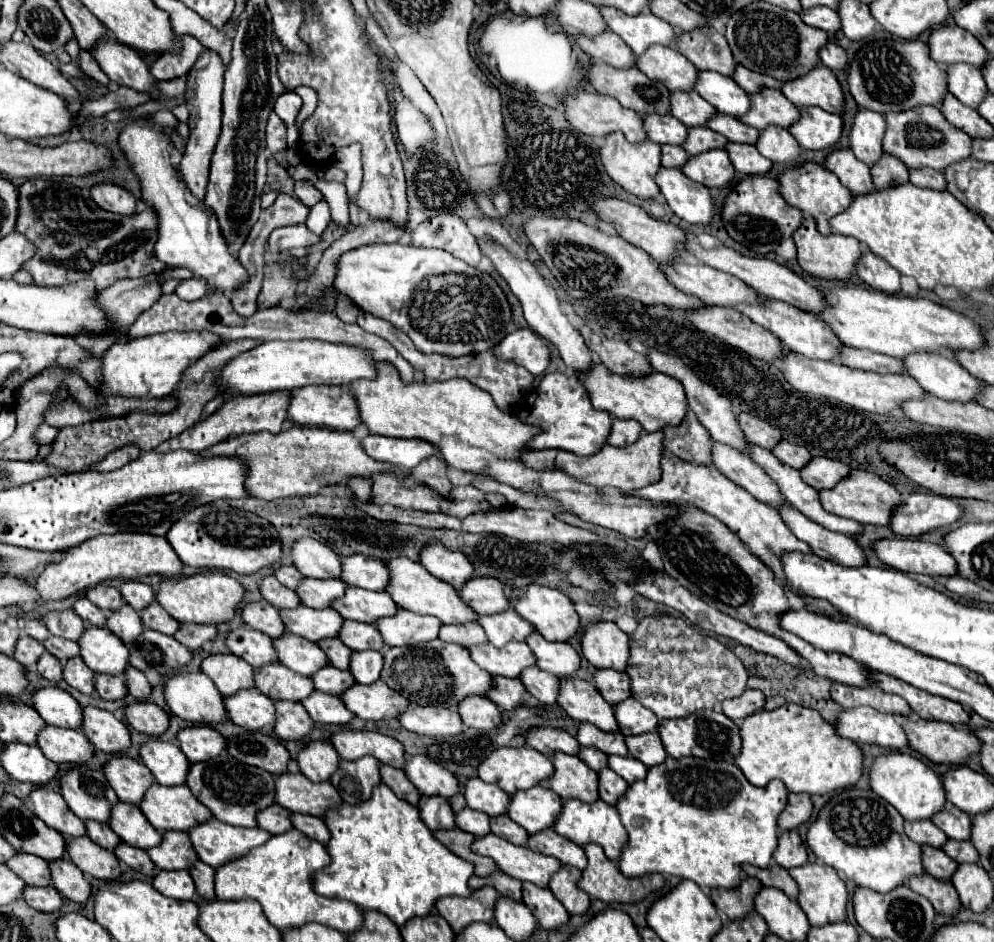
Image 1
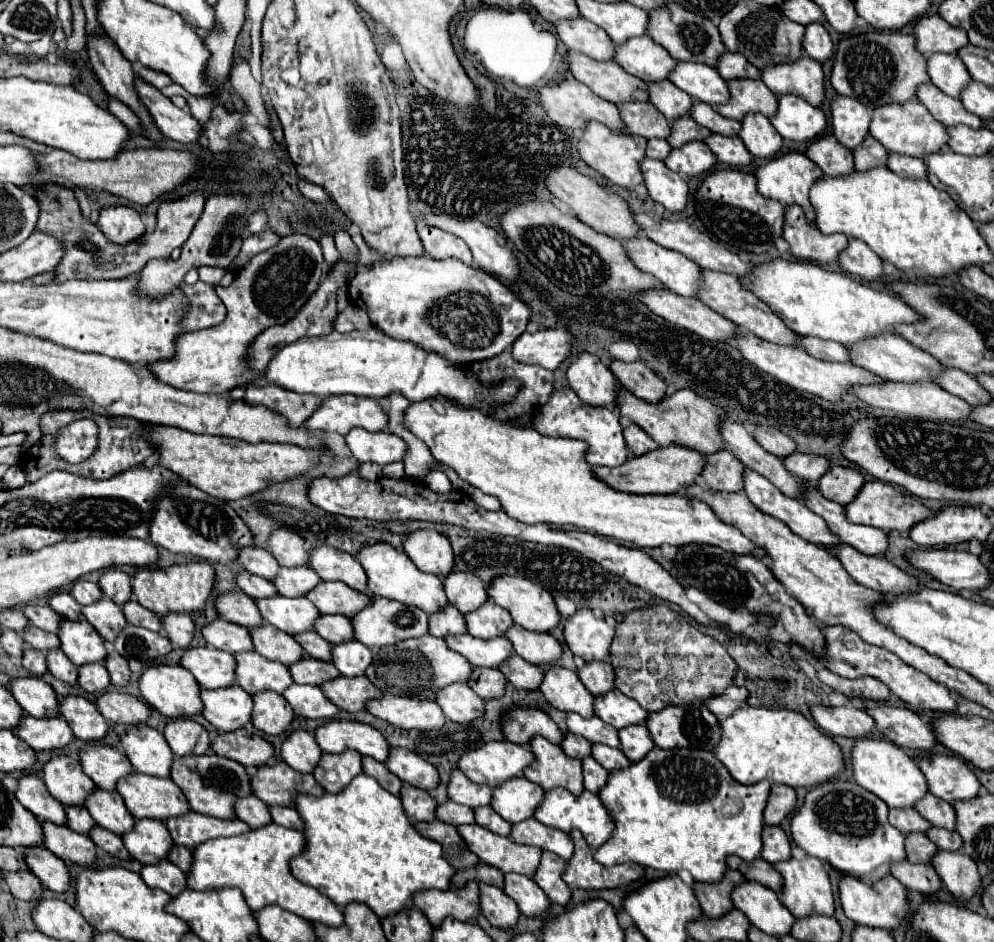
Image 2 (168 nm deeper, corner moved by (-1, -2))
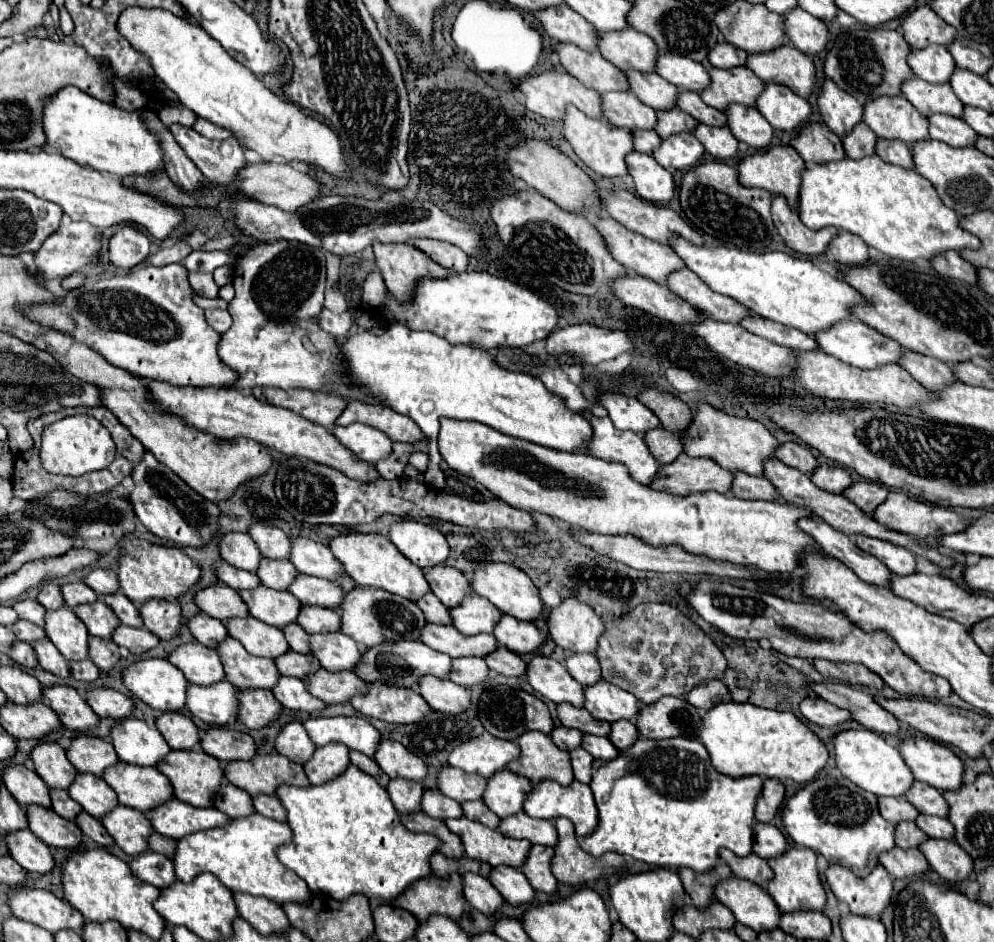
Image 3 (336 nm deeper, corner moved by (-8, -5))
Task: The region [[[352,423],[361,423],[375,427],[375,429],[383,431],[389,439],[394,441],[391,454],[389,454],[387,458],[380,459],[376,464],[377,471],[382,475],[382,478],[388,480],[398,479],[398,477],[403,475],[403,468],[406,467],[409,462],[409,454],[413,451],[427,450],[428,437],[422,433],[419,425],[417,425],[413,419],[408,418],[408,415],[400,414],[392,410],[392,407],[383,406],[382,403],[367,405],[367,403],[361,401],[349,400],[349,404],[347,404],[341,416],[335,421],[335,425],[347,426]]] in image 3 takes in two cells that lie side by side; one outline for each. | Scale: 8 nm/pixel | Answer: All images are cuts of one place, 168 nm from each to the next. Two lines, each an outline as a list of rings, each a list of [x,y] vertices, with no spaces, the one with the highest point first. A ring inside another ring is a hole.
[[[349,400],[349,404],[335,421],[335,425],[347,426],[352,423],[375,427],[394,442],[414,444],[428,440],[427,435],[422,433],[413,419],[392,410],[392,407],[383,406],[382,403],[367,405],[361,401]]]
[[[428,440],[414,444],[394,442],[391,454],[377,462],[377,471],[382,475],[382,478],[388,480],[398,479],[403,475],[403,468],[409,462],[409,454],[413,451],[426,451],[427,444]]]

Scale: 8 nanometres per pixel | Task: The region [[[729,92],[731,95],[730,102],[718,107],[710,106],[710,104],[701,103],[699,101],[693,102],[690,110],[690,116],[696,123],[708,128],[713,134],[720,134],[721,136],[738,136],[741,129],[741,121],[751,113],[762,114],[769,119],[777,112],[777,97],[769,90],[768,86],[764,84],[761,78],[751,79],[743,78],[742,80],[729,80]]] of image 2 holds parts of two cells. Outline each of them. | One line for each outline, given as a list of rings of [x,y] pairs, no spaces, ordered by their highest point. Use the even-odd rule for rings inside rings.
[[[761,78],[729,80],[730,102],[715,107],[721,116],[742,121],[751,113],[762,114],[769,119],[777,112],[777,97]]]
[[[693,102],[689,115],[696,120],[696,123],[708,128],[708,131],[712,131],[713,134],[730,137],[738,136],[740,133],[741,121],[721,116],[710,104]]]

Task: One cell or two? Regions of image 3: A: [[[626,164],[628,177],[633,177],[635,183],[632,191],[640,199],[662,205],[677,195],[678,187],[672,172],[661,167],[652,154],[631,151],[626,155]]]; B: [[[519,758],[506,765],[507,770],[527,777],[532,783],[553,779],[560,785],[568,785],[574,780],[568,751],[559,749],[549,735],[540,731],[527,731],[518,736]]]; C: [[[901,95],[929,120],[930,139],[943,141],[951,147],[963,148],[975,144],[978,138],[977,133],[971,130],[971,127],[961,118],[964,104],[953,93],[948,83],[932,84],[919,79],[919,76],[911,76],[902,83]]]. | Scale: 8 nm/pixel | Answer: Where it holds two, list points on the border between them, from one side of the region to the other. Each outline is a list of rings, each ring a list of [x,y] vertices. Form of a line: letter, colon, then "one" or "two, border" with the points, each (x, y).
A: one
B: one
C: two, border (927, 117), (932, 113), (942, 112), (960, 118)

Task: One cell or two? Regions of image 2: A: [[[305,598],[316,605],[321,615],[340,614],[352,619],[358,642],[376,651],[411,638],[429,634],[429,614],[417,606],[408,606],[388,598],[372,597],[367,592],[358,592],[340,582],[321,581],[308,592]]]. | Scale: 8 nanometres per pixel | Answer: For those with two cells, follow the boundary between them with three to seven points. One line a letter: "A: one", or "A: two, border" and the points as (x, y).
A: two, border (373, 597), (370, 604), (354, 613), (351, 617)

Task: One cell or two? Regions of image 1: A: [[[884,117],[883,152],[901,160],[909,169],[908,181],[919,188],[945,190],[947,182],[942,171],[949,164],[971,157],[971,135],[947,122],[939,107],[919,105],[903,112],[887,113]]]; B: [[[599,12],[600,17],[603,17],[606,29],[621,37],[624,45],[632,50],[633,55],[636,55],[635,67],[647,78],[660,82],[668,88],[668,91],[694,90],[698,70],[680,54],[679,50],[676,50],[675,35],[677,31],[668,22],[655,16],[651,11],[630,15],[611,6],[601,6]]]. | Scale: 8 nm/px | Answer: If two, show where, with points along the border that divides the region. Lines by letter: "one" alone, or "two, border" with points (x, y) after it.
A: two, border (909, 169), (929, 167), (941, 172)
B: two, border (674, 46), (651, 44), (636, 57)

